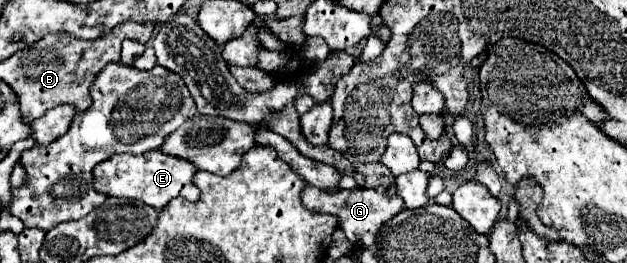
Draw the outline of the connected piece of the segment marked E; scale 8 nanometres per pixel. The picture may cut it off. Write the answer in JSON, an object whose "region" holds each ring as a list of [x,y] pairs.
{"region":[[[149,150],[139,156],[115,154],[109,160],[99,162],[99,166],[95,166],[93,186],[97,192],[109,194],[109,196],[135,198],[135,200],[141,200],[141,202],[153,206],[155,210],[161,210],[163,206],[167,206],[169,200],[173,200],[177,196],[183,196],[191,202],[199,200],[201,190],[193,184],[193,176],[197,174],[197,170],[199,168],[193,162],[169,156],[161,150]]]}

